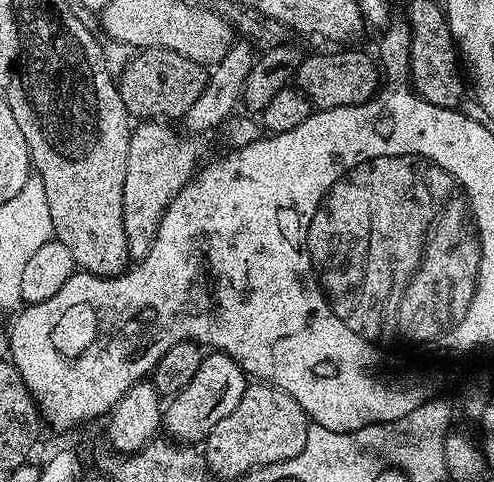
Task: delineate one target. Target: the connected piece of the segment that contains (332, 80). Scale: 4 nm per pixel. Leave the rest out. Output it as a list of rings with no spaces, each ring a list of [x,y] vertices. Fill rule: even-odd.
[[[317,52],[314,56],[306,55],[297,68],[295,87],[302,92],[309,100],[314,109],[342,108],[343,106],[355,106],[366,104],[368,100],[377,95],[379,85],[382,83],[382,73],[379,71],[379,64],[371,55],[365,52]]]

